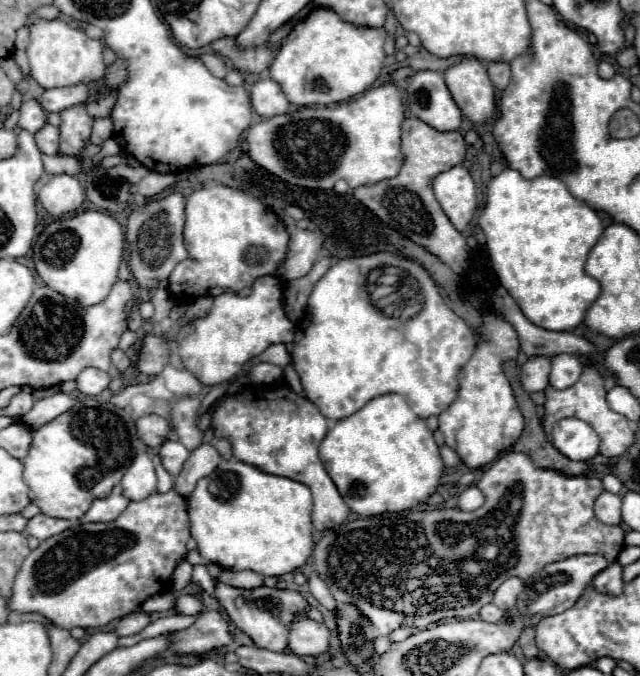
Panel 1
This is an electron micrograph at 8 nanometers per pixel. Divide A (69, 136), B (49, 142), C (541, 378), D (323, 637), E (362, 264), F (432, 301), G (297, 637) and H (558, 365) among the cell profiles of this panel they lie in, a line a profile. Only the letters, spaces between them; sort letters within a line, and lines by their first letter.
A
B
C
D G
E F
H

